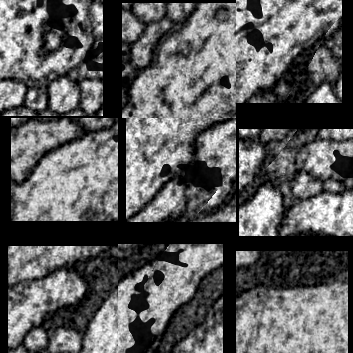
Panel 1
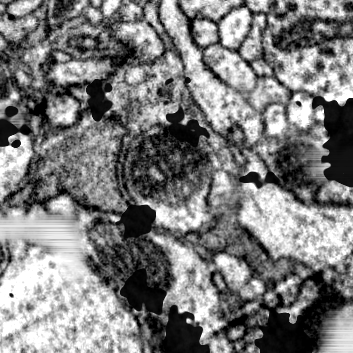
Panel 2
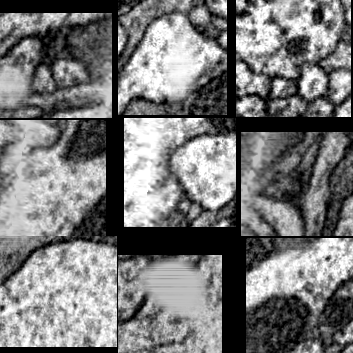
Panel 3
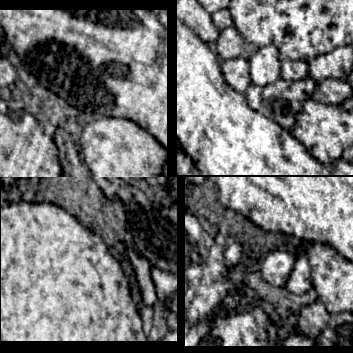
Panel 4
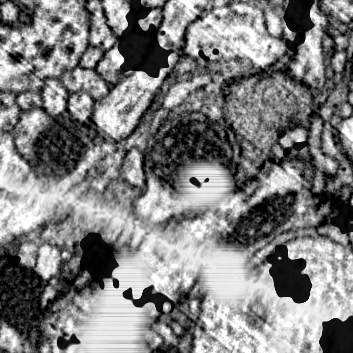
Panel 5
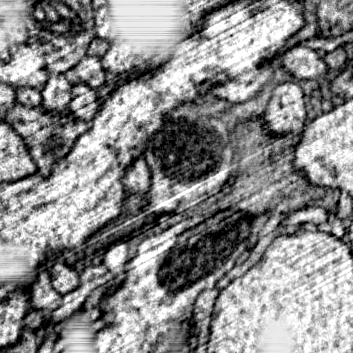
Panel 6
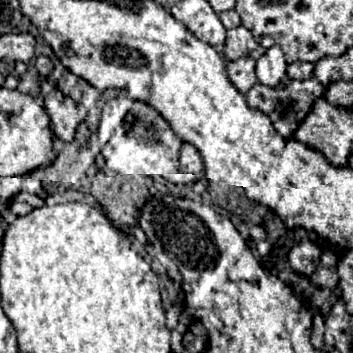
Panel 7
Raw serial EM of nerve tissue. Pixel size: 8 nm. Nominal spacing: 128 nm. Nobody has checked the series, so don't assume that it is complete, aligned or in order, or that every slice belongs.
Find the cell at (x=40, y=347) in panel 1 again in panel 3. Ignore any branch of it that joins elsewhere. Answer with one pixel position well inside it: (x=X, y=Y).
(x=41, y=84)

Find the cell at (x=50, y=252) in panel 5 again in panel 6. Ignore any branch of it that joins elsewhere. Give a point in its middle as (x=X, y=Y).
(x=63, y=279)

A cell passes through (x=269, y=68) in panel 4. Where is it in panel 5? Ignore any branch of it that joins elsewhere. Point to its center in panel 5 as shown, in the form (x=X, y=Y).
(x=55, y=98)

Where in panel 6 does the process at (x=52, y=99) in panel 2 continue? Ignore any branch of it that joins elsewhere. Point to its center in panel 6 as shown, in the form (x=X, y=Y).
(x=284, y=115)

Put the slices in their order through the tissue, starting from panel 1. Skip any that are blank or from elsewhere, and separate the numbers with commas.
1, 3, 4, 7, 6, 2, 5

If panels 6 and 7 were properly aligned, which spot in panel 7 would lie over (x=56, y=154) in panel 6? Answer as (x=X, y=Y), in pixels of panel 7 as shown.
(x=278, y=127)

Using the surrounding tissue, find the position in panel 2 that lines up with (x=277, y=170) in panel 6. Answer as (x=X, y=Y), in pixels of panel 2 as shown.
(x=73, y=187)

